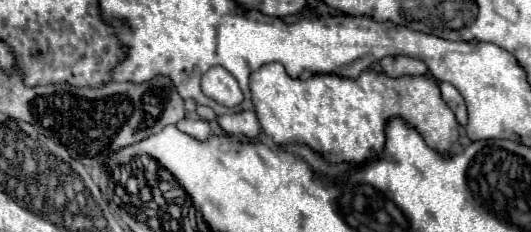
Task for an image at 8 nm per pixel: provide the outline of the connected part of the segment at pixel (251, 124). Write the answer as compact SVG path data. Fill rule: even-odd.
M242 110L236 114L220 116L218 122L220 122L222 130L232 136L242 136L242 138L254 140L260 134L260 124L258 124L254 110Z

